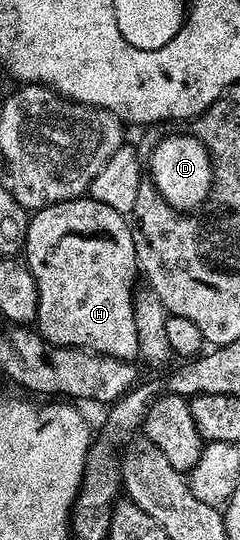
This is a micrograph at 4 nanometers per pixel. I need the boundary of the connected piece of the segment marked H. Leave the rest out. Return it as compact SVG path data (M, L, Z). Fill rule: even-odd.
M89 195L49 205L29 218L24 260L32 271L32 279L36 279L36 328L44 340L125 361L139 356L134 318L134 280L139 280L140 270L130 227L127 214L112 211L108 203L100 203Z

